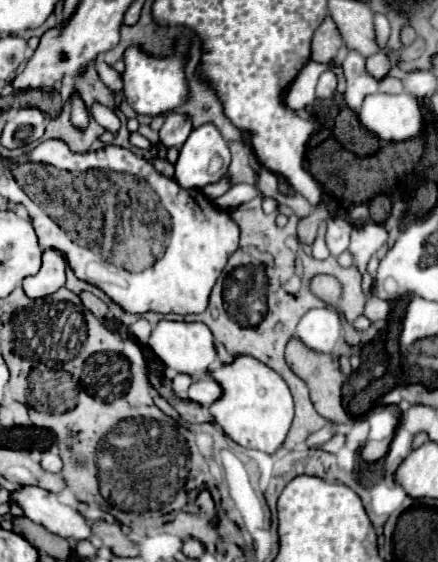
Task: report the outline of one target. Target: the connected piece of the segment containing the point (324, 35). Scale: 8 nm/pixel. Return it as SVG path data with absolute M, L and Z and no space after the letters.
M325 18L325 22L317 28L313 36L313 52L311 60L327 64L331 58L335 58L339 46L341 46L341 34L337 32L337 26L333 24L331 18Z

